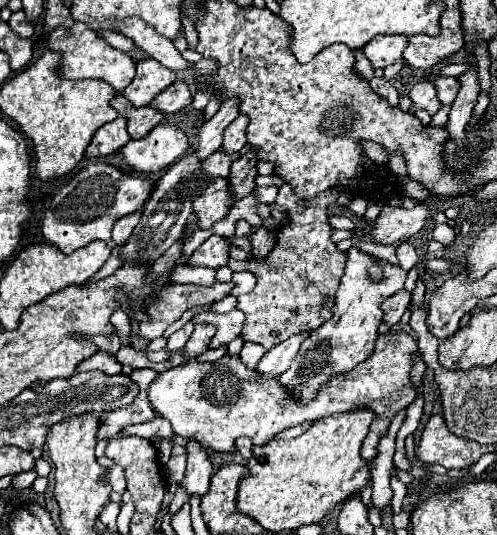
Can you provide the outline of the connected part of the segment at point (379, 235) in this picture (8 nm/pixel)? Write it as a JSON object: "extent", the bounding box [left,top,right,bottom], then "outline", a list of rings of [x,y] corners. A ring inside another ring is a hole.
{"extent":[368,202,430,244],"outline":[[[420,202],[412,210],[402,210],[396,206],[384,206],[378,214],[376,226],[368,232],[374,242],[393,244],[404,236],[414,236],[424,226],[426,218],[430,216],[430,204]]]}

